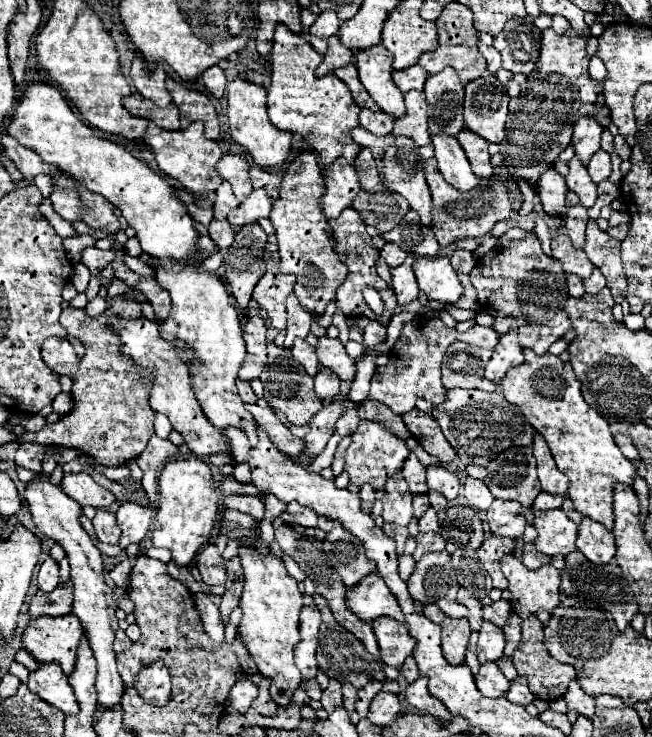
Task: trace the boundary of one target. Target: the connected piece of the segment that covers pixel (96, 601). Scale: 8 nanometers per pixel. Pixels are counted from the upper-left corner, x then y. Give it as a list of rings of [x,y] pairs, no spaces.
[[[43,472],[37,474],[37,478],[25,486],[25,498],[29,502],[29,510],[31,510],[33,522],[39,528],[39,532],[45,534],[47,538],[59,542],[69,558],[71,580],[73,580],[73,614],[81,620],[81,624],[89,636],[91,650],[97,658],[97,684],[95,684],[97,694],[99,694],[97,706],[113,708],[119,704],[125,686],[117,672],[115,652],[113,652],[113,640],[115,640],[115,632],[119,628],[117,618],[115,618],[117,600],[113,598],[113,590],[103,580],[101,552],[91,542],[91,538],[87,536],[87,532],[83,530],[83,526],[79,522],[81,506],[65,494],[61,484],[53,484],[49,474],[43,474]]]

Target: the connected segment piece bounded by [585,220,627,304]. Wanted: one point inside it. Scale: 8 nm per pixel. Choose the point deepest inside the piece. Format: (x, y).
(603, 251)

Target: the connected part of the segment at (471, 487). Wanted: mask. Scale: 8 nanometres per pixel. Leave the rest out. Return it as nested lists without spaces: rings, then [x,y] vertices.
[[[471,476],[463,484],[463,496],[465,496],[467,504],[475,510],[487,510],[491,506],[491,502],[495,500],[493,494],[489,492],[489,488],[481,480],[475,480]]]

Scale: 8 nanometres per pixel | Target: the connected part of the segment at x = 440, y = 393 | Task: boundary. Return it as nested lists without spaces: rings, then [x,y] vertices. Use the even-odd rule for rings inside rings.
[[[419,314],[413,320],[403,324],[399,340],[389,352],[389,364],[375,370],[371,378],[369,398],[389,406],[395,414],[411,412],[415,408],[417,398],[423,398],[433,406],[443,404],[447,400],[447,388],[441,382],[441,358],[449,348],[449,344],[453,344],[455,340],[467,342],[471,346],[495,348],[499,342],[499,334],[493,328],[485,328],[485,326],[473,326],[467,332],[457,332],[457,328],[445,326],[439,318],[427,318]]]

